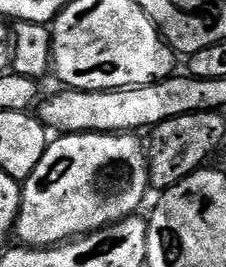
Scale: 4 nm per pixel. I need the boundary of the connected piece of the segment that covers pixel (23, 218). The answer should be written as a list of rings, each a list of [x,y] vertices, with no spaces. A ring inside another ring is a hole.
[[[73,132],[53,139],[42,154],[42,162],[23,181],[20,190],[20,212],[16,215],[16,236],[21,245],[30,248],[54,248],[99,228],[109,228],[119,220],[137,215],[144,204],[144,195],[150,192],[148,154],[145,141],[136,134],[110,132]]]

